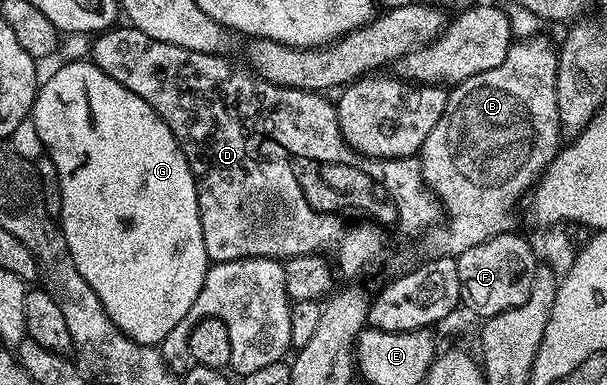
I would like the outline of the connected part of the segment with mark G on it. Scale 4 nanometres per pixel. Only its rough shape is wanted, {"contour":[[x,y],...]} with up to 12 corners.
{"contour":[[92,61],[37,88],[75,269],[137,343],[210,262],[167,125]]}

